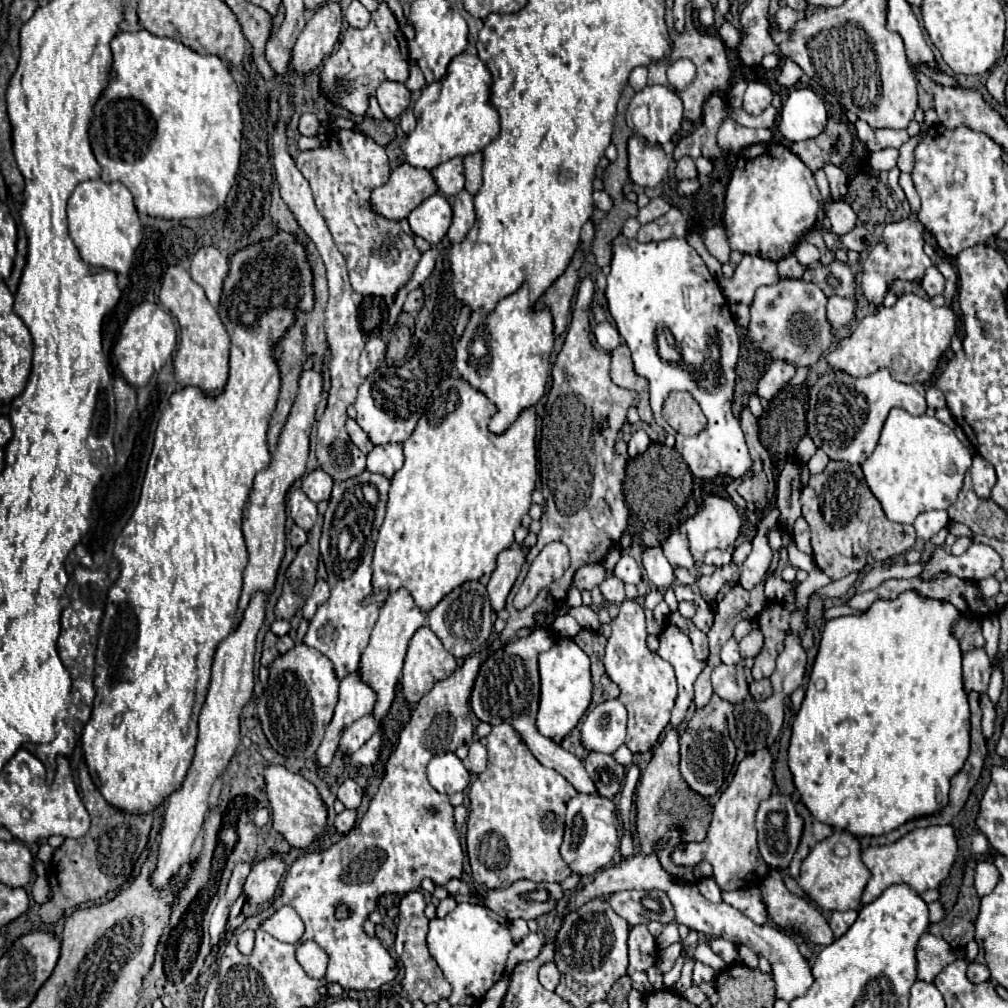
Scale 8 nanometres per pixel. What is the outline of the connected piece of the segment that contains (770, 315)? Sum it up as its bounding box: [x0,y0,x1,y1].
[746,280,836,368]

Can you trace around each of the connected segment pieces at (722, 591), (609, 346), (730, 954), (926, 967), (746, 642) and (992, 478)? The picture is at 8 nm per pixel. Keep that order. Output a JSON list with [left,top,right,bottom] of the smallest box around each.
[[698,564,738,604],[594,322,620,352],[710,938,740,966],[916,932,956,982],[740,628,764,658],[970,454,996,498]]

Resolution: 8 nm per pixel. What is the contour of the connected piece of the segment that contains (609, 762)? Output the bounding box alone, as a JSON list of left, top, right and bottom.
[584,752,626,798]

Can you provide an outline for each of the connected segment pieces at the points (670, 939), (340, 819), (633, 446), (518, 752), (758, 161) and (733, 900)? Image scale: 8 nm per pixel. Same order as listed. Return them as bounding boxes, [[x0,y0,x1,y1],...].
[[658,920,680,948],[334,808,356,834],[628,430,650,458],[468,724,576,890],[724,142,820,262],[722,886,768,924]]

